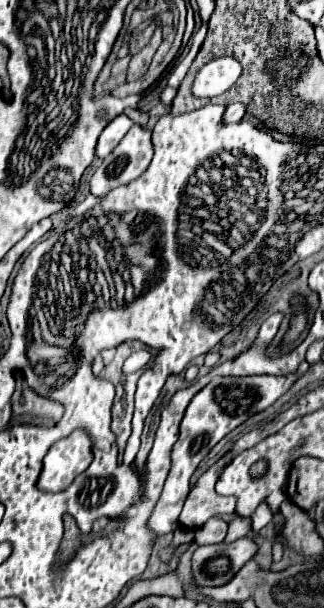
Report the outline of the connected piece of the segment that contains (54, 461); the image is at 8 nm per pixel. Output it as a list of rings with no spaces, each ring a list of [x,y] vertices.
[[[73,430],[67,438],[55,442],[45,460],[37,480],[37,488],[45,492],[65,490],[75,476],[85,472],[93,462],[93,440],[85,430]]]

